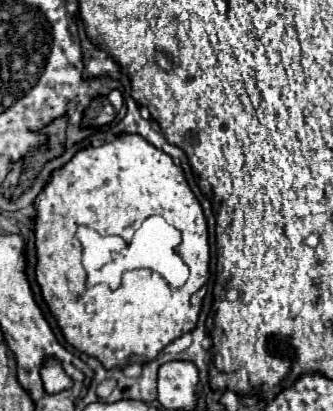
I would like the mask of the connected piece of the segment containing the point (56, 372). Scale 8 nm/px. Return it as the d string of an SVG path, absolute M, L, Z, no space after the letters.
M54 359L46 361L44 371L40 371L40 373L42 373L42 379L44 379L44 389L46 389L48 393L60 393L60 391L72 387L72 381L70 381L68 375L62 371L60 363L56 363Z

